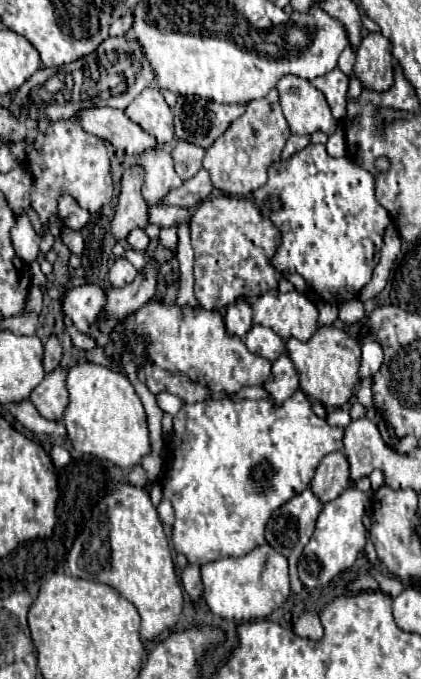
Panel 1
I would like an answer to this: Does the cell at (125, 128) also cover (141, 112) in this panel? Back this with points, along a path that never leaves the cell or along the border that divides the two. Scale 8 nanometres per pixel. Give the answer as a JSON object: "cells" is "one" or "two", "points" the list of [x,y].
{"cells":"two","points":[[125,112],[125,115],[131,121],[134,121],[147,133],[153,135],[160,144],[168,146]]}

